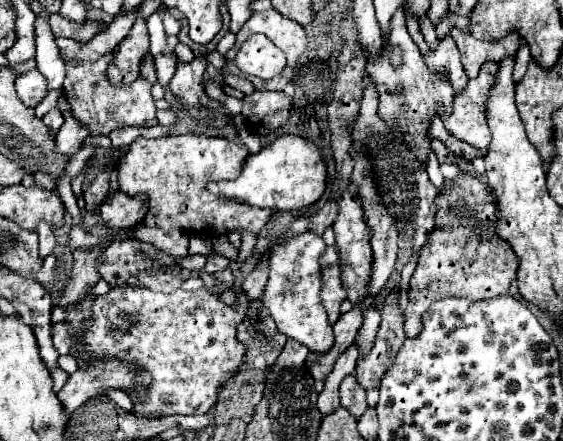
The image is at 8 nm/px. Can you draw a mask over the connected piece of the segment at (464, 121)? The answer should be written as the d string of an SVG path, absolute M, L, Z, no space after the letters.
M484 64L478 78L470 80L468 86L454 100L454 114L442 116L446 130L462 142L484 150L490 144L490 128L486 122L486 102L496 80L498 66Z

